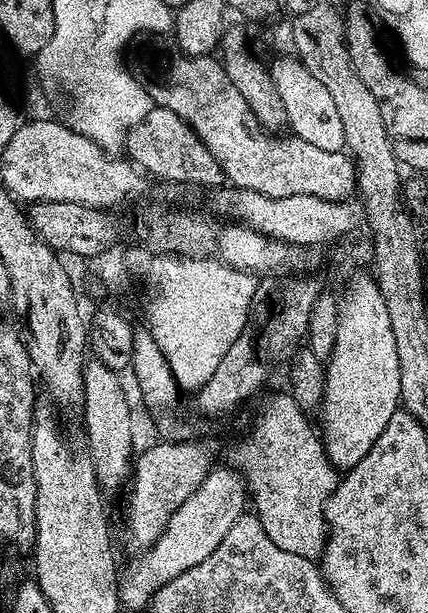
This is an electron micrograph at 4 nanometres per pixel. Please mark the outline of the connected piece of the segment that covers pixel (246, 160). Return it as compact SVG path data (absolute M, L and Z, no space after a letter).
M151 53L147 61L139 65L134 72L138 81L146 86L147 94L152 102L161 108L168 108L174 115L179 115L185 124L195 132L201 143L213 155L224 178L236 189L259 191L261 195L280 197L281 195L317 195L317 199L346 202L347 197L357 189L357 170L354 160L346 152L334 153L330 149L321 151L321 147L313 147L313 143L305 143L305 139L294 135L276 135L269 133L261 127L257 115L245 103L241 91L233 87L229 75L225 75L222 61L214 56L188 57L174 55L175 57L158 57Z

